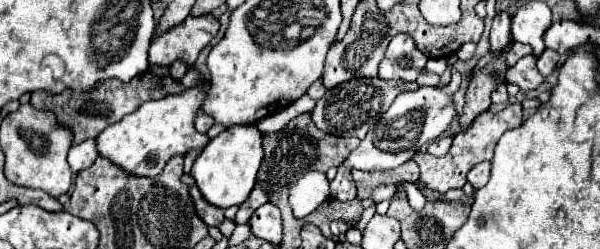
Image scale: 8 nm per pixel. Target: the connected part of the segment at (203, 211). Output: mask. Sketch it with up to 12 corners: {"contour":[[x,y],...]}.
{"contour":[[189,186],[197,214],[207,226],[219,226],[225,210],[205,204],[197,186]]}

